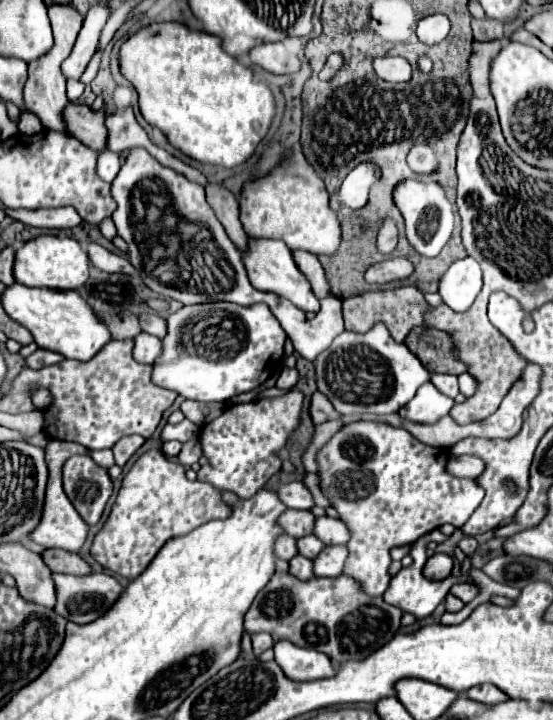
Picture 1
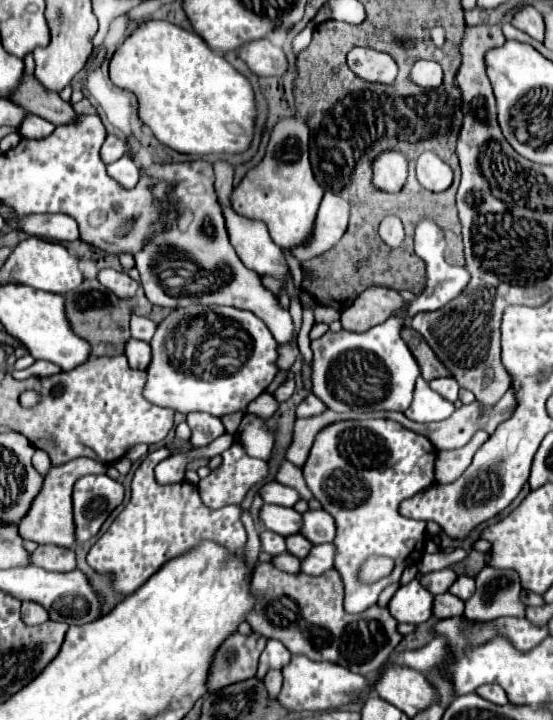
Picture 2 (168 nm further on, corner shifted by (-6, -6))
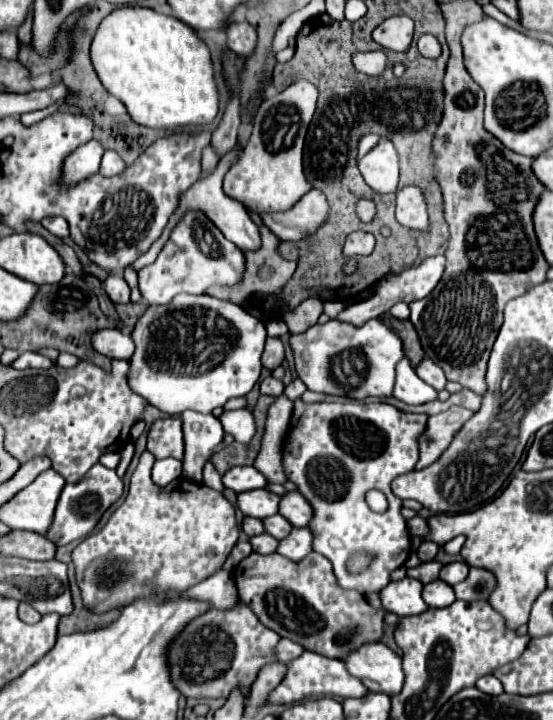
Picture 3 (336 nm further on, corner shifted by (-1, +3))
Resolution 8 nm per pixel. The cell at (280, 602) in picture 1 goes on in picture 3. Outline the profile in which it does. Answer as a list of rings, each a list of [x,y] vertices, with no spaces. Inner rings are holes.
[[[253,552],[237,564],[237,568],[233,570],[233,578],[239,590],[239,600],[257,614],[259,622],[277,632],[279,636],[301,644],[305,650],[317,652],[327,658],[343,660],[363,644],[381,642],[383,638],[387,612],[383,608],[375,610],[373,606],[369,606],[365,596],[357,594],[355,590],[341,590],[337,586],[331,562],[317,552],[311,552],[307,558],[303,558],[303,562],[291,562],[281,554],[261,556]]]

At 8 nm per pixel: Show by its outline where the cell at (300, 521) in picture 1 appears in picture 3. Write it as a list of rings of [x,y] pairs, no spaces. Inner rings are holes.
[[[247,490],[247,492],[241,492],[237,496],[239,500],[239,508],[245,516],[251,516],[251,518],[269,518],[273,514],[279,512],[279,496],[269,492],[269,490]]]

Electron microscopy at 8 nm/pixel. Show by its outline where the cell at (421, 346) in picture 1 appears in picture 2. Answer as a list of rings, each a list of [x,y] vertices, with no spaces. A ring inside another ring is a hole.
[[[404,327],[402,329],[402,335],[406,335],[406,345],[410,347],[414,359],[418,361],[420,371],[422,371],[422,377],[426,381],[432,381],[432,379],[448,377],[450,375],[450,371],[438,361],[438,357],[432,353],[432,349],[428,347],[428,343],[424,341],[424,337],[418,331],[414,331],[412,327]]]

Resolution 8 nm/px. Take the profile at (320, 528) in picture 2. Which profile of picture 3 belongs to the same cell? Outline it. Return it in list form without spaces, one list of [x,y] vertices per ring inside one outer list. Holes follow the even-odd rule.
[[[287,492],[281,498],[279,514],[285,516],[295,528],[307,528],[309,522],[313,520],[311,504],[307,504],[303,494],[299,494],[299,492]]]

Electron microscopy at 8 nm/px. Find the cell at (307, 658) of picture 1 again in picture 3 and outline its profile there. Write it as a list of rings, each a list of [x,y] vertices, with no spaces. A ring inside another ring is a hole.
[[[305,650],[299,658],[293,658],[287,662],[287,674],[281,680],[281,684],[271,692],[271,704],[293,704],[303,698],[311,696],[339,696],[339,698],[361,698],[369,690],[359,682],[355,676],[351,676],[345,668],[343,660],[325,658],[321,654]]]

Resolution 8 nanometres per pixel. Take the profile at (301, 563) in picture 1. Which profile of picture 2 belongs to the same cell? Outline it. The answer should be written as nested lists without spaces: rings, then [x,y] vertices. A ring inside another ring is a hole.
[[[290,553],[274,555],[272,557],[272,563],[274,563],[274,567],[278,567],[280,571],[286,571],[286,573],[298,573],[300,571],[300,559],[296,559]]]

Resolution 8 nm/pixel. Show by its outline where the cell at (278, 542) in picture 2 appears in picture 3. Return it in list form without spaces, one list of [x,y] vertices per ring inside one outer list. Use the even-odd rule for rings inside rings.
[[[245,518],[241,522],[241,530],[251,538],[251,536],[259,536],[259,534],[265,534],[265,526],[263,526],[263,520],[259,518]]]

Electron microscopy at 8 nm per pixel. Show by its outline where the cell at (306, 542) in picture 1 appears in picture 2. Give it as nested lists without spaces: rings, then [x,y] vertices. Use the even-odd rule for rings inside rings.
[[[290,535],[290,537],[286,537],[286,547],[288,547],[288,553],[302,559],[312,549],[312,543],[304,535]]]

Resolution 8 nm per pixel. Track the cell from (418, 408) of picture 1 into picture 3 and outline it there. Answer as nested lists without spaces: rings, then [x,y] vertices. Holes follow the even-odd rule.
[[[403,358],[399,362],[399,376],[397,376],[397,384],[395,384],[395,394],[393,396],[397,400],[405,402],[405,404],[425,404],[425,402],[437,400],[435,388],[429,386],[427,382],[423,382],[415,374],[415,370],[407,362],[407,358]]]

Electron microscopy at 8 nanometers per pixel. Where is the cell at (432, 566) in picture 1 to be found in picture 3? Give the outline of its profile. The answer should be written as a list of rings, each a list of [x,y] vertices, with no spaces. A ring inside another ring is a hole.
[[[433,560],[433,562],[423,562],[423,564],[419,564],[417,568],[409,568],[409,570],[407,570],[407,576],[417,578],[417,580],[421,580],[423,584],[429,584],[429,582],[433,582],[433,580],[439,578],[441,568],[443,568],[443,564],[437,562],[437,560]]]

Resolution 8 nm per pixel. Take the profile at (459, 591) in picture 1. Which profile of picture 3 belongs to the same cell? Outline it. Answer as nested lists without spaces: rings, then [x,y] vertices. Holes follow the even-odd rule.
[[[457,560],[457,562],[447,564],[447,566],[441,570],[439,578],[441,578],[443,582],[447,582],[449,586],[455,586],[455,584],[463,582],[463,580],[467,578],[467,574],[469,574],[469,566],[467,566],[467,562]]]

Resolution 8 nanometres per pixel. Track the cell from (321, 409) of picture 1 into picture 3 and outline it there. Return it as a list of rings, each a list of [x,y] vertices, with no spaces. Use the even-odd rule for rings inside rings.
[[[297,378],[297,380],[293,380],[289,386],[285,386],[285,396],[287,396],[289,400],[295,400],[295,398],[301,398],[305,390],[307,390],[307,386]]]

